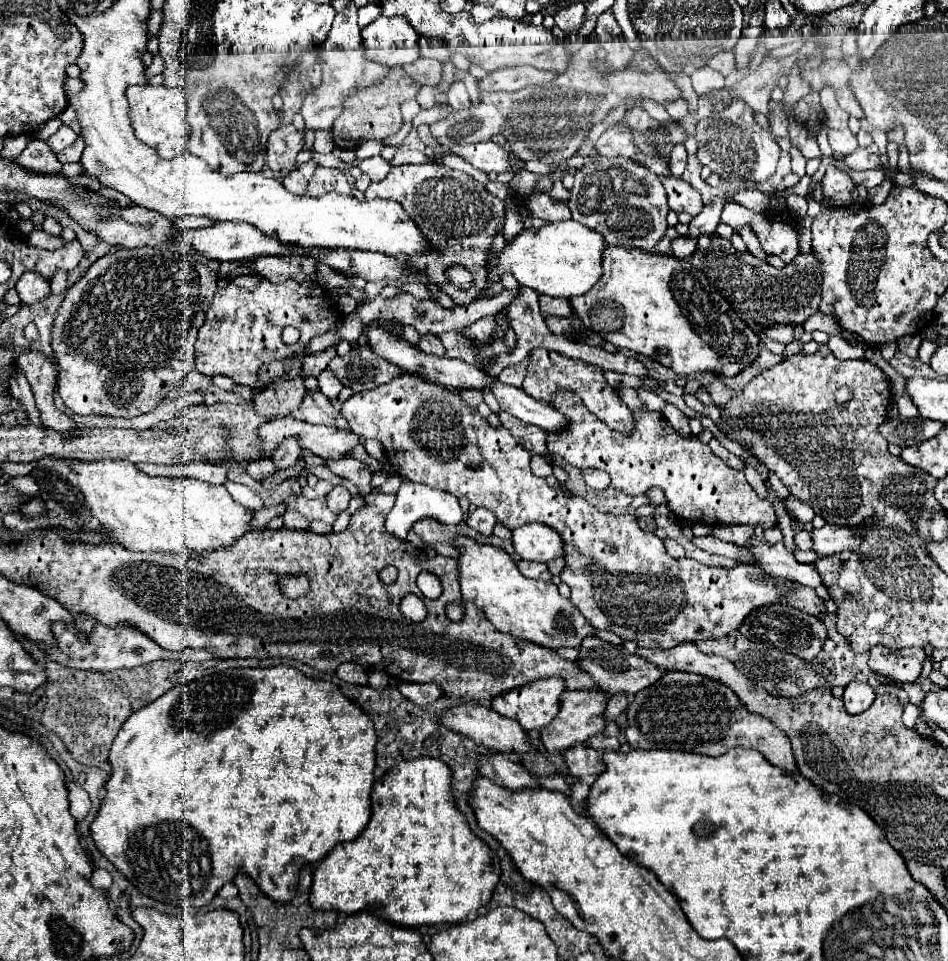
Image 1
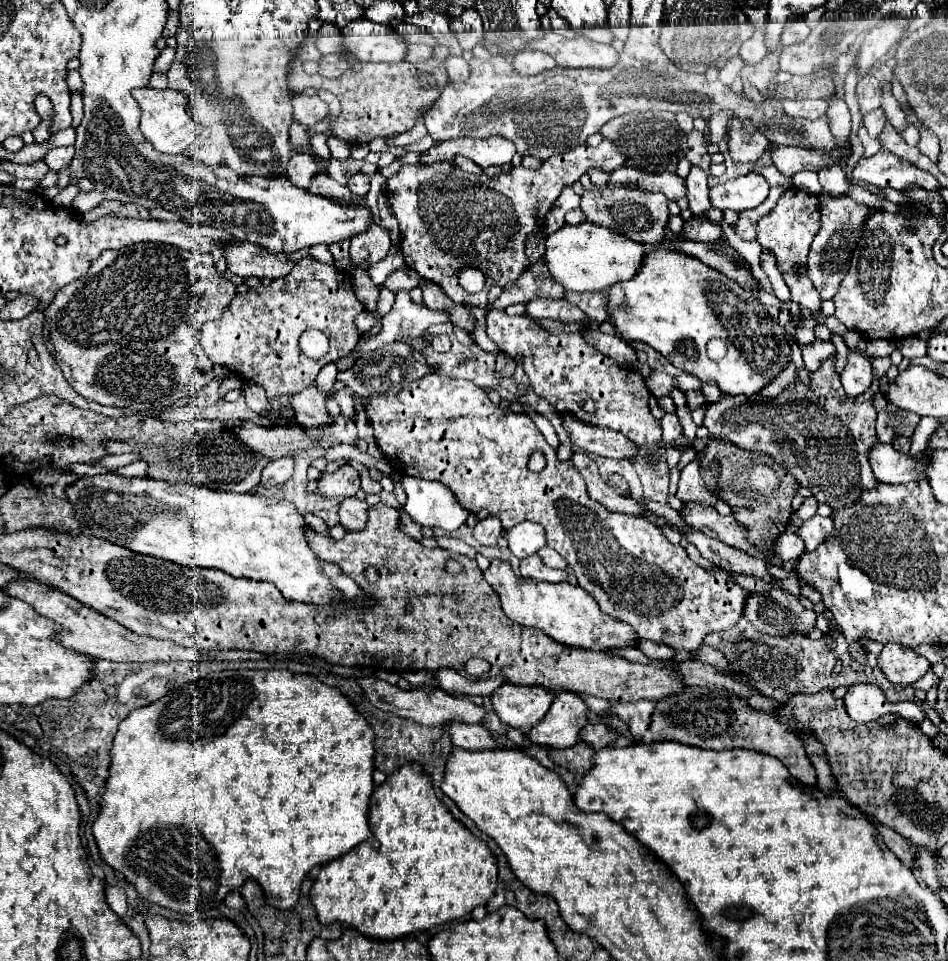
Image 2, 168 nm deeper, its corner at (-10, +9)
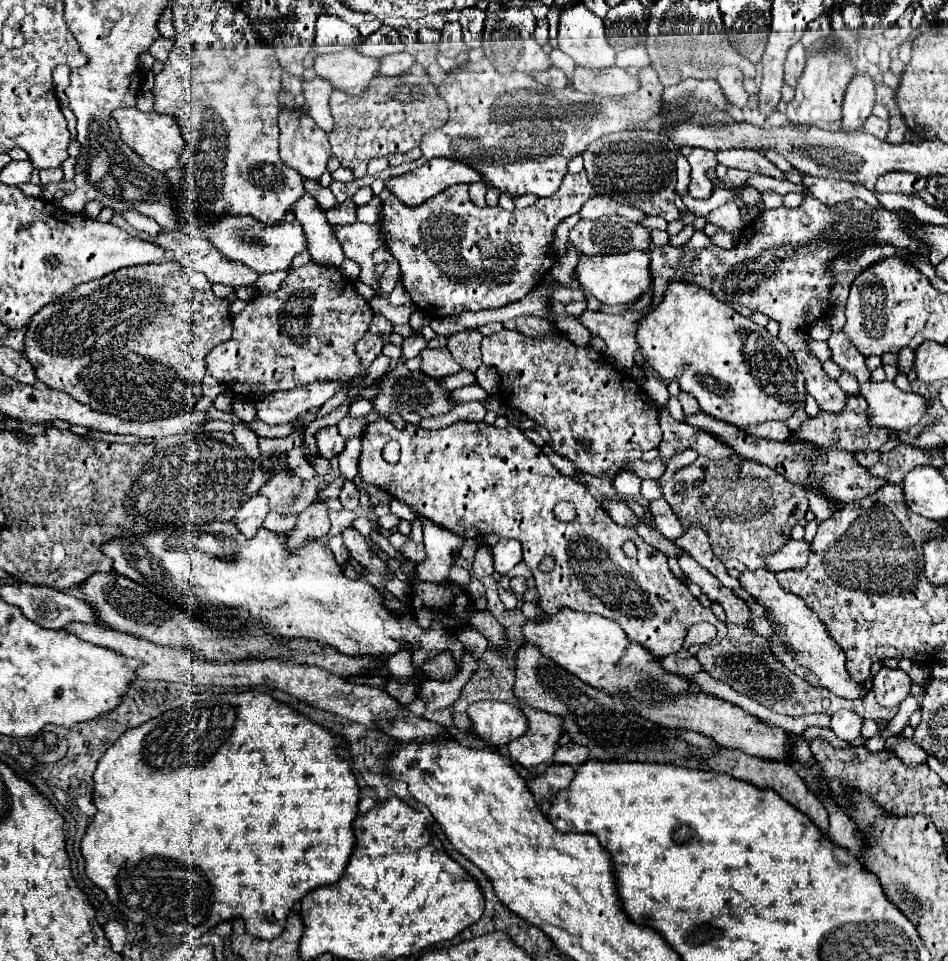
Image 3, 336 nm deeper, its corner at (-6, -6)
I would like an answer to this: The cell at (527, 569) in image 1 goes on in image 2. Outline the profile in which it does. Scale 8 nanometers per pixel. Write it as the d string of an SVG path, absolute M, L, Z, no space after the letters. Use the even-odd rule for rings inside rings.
M530 555L520 561L520 575L522 577L532 577L536 581L550 581L550 583L560 583L566 581L566 571L560 569L550 569L542 563L540 555Z

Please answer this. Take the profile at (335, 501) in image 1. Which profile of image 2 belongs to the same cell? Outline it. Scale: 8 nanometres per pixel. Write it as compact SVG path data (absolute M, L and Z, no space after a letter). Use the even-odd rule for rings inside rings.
M344 497L340 503L340 523L346 531L358 531L366 525L368 505L366 501L358 501L356 497Z

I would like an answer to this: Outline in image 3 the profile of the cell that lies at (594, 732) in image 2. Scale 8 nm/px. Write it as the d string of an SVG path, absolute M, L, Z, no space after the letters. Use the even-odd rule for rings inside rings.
M570 744L570 746L562 746L556 750L554 764L570 764L572 768L578 768L586 758L588 758L588 748Z

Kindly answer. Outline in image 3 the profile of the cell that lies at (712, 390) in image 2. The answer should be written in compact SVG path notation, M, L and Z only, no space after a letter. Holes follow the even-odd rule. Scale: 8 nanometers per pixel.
M680 392L680 394L678 394L678 400L680 400L680 404L682 404L684 414L696 414L696 412L700 412L700 406L698 406L698 402L696 402L694 396Z

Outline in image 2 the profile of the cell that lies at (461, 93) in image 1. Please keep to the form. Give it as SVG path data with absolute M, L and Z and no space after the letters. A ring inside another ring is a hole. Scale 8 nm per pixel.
M450 57L446 61L450 81L466 81L470 77L470 65L462 57Z

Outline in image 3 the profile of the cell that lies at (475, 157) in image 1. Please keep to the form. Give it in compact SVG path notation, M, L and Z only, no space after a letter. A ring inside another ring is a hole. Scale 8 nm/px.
M432 158L418 170L386 180L384 188L388 188L406 206L416 208L424 204L424 200L430 200L432 196L444 192L454 184L480 182L480 180L482 178L476 170L458 160Z

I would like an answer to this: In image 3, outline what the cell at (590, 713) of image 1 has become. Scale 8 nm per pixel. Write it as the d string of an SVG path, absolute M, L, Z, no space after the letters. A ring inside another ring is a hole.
M522 708L528 718L528 732L508 744L510 758L530 770L532 774L544 772L552 764L562 734L560 716L540 712L536 708Z

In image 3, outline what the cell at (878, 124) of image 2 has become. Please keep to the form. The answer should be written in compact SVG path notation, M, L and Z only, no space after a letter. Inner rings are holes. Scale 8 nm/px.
M872 114L872 116L866 120L866 124L864 124L864 132L872 134L872 136L876 136L876 138L880 138L880 140L884 140L886 134L888 134L888 122Z

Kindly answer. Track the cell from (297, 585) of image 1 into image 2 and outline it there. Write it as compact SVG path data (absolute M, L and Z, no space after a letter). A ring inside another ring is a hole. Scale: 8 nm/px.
M114 471L82 477L64 493L76 509L76 519L84 523L88 535L102 537L136 553L162 557L186 567L212 567L230 573L232 577L248 577L274 583L286 599L330 603L330 599L360 599L360 587L340 573L332 563L320 561L304 539L304 517L290 501L262 497L254 493L232 493L210 487L194 487L188 483L170 483L148 477L124 477Z

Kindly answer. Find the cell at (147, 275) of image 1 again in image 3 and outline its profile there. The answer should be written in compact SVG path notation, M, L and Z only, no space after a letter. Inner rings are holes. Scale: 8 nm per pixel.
M174 260L170 262L160 262L160 264L142 264L142 266L130 266L122 268L118 272L112 272L104 278L86 282L76 286L72 292L56 298L52 304L44 306L26 326L24 334L24 356L28 362L34 366L36 376L54 390L64 390L68 396L72 396L80 404L88 404L96 412L108 412L114 416L120 416L122 420L160 420L168 416L178 416L184 412L190 412L196 402L202 396L202 378L206 374L206 364L204 356L216 346L226 340L230 340L232 334L232 318L230 318L230 304L224 298L216 298L210 282L202 272L184 272L182 266Z

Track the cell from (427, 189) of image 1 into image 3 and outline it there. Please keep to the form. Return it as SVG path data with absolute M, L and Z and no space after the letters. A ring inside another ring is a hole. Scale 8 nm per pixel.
M584 170L580 174L566 174L560 190L554 196L538 198L536 204L514 212L506 212L500 206L474 206L466 198L464 186L452 186L418 208L408 208L400 200L396 200L396 196L390 194L382 204L382 230L390 254L400 264L400 280L404 288L410 292L412 302L420 310L430 312L428 316L432 318L450 318L464 310L492 310L524 298L544 278L544 274L550 272L550 268L556 262L552 250L556 224L580 212L582 204L592 196L596 196L596 190L588 182Z

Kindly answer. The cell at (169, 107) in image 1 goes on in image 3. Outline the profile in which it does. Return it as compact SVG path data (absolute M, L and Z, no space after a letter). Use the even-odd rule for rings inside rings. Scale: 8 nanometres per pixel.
M118 108L112 112L112 118L120 128L120 136L124 138L124 144L132 148L144 160L144 164L152 166L158 172L166 172L178 164L178 158L184 150L184 138L174 118L156 112L144 114L138 108Z

